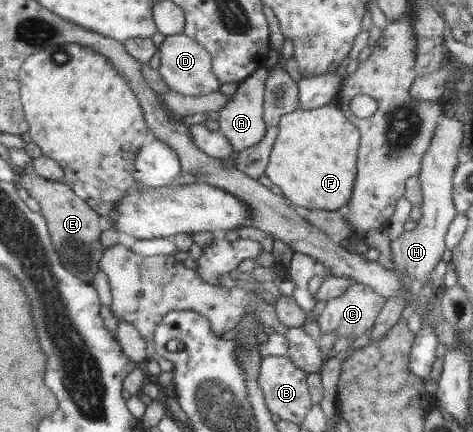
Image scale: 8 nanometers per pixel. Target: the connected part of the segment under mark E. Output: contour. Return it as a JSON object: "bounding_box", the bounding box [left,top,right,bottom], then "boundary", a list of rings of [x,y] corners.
{"bounding_box":[16,169,103,283],"boundary":[[[31,169],[19,172],[16,185],[23,187],[30,197],[40,205],[54,249],[61,265],[78,279],[92,283],[96,277],[98,263],[102,257],[103,246],[100,242],[100,214],[94,212],[82,199],[74,194],[65,183],[50,181]]]}

